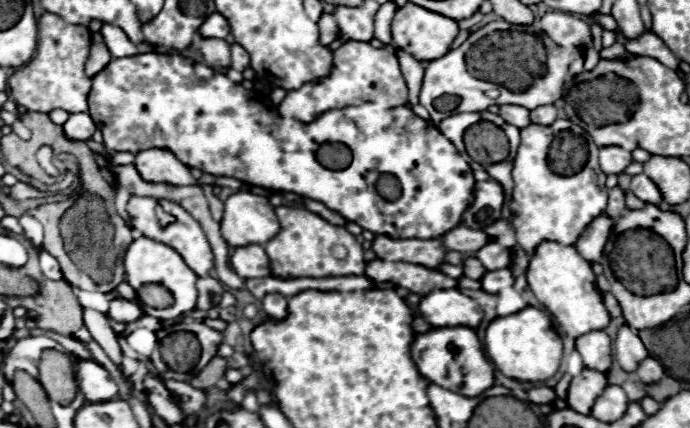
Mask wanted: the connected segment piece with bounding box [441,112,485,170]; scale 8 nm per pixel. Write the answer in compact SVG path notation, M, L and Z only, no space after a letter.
M465 112L465 114L453 114L441 122L443 136L455 144L455 148L457 148L457 150L465 156L465 160L469 162L469 166L471 166L473 170L479 170L479 168L483 168L483 166L479 166L477 162L473 162L473 160L465 154L463 144L461 144L461 136L463 136L463 132L465 132L471 124L475 124L475 122L477 122L477 118L479 118L479 120L481 120L481 118L485 118L483 114L485 114L485 112Z

